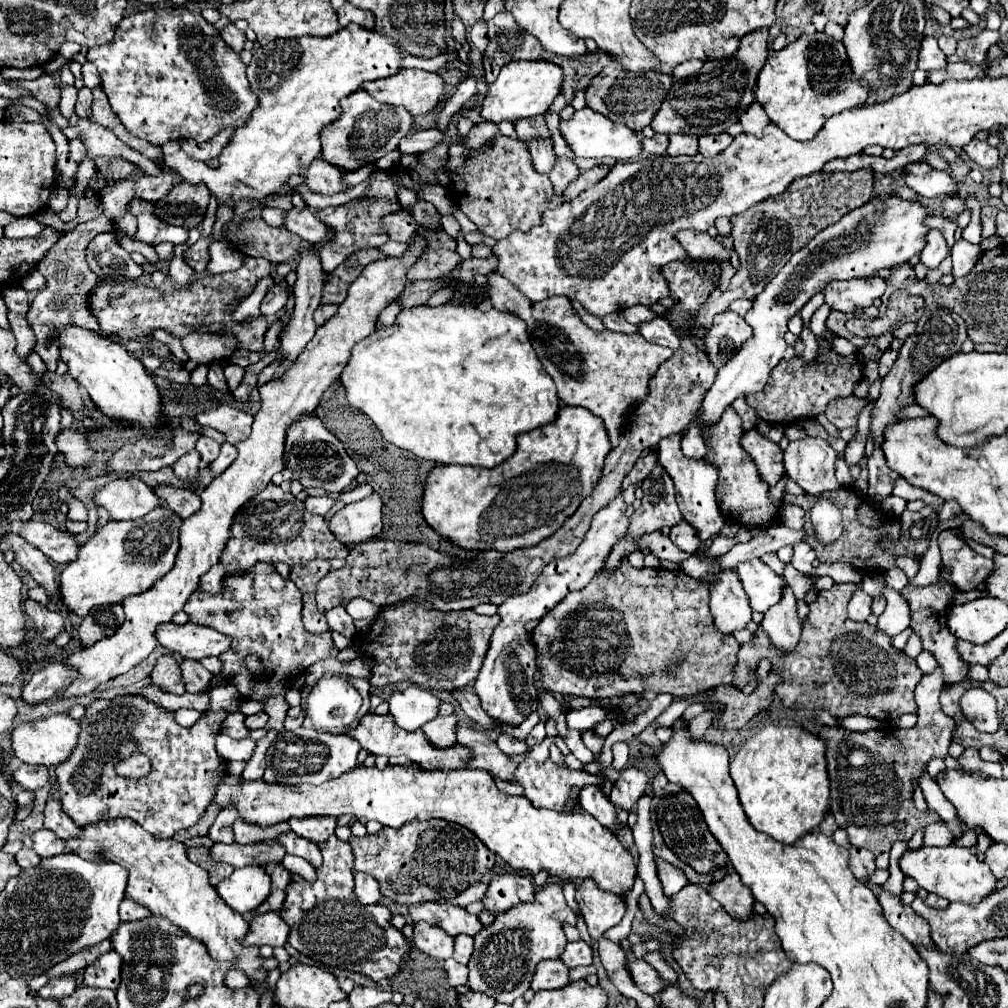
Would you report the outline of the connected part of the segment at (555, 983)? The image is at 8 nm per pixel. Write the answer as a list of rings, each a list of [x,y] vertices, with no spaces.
[[[554,959],[554,961],[542,961],[536,967],[530,987],[534,991],[542,991],[542,989],[560,989],[568,983],[570,983],[568,967],[560,959]]]

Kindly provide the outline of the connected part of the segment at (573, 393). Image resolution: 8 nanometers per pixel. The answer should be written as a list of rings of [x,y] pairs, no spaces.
[[[496,271],[488,275],[490,299],[498,311],[518,315],[528,325],[530,343],[536,349],[538,359],[552,375],[558,397],[564,405],[584,407],[604,421],[608,437],[616,447],[630,417],[624,417],[624,409],[636,409],[644,397],[648,397],[650,379],[662,361],[672,357],[672,349],[644,341],[638,333],[626,335],[616,331],[592,331],[570,305],[568,297],[544,299],[540,303],[528,301],[508,279]]]

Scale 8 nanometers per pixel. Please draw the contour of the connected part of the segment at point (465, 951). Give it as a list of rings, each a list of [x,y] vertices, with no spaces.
[[[468,935],[454,937],[454,959],[460,961],[462,965],[466,965],[470,955],[472,955],[472,937],[468,937]]]

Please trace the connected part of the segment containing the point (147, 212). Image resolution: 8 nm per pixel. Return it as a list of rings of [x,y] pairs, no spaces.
[[[134,199],[132,201],[132,215],[136,215],[138,219],[138,231],[134,235],[134,239],[148,243],[148,245],[158,245],[158,243],[186,243],[188,239],[188,231],[184,227],[174,227],[170,223],[160,221],[154,213],[154,203],[150,201],[142,201],[142,199]]]

